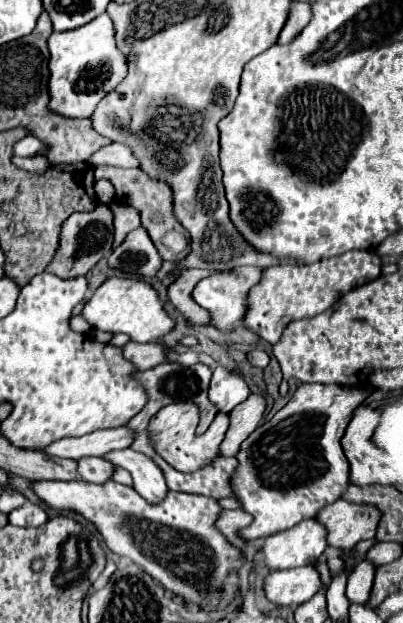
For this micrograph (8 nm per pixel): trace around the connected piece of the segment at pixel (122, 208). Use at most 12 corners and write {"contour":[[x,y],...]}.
{"contour":[[114,200],[114,248],[128,232],[136,230],[140,212],[124,202]]}

